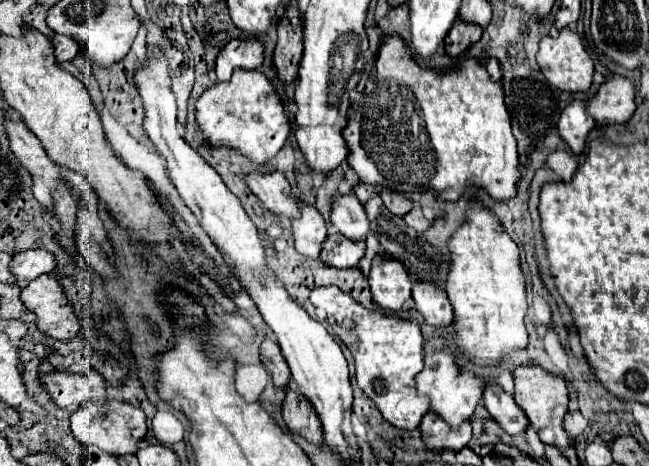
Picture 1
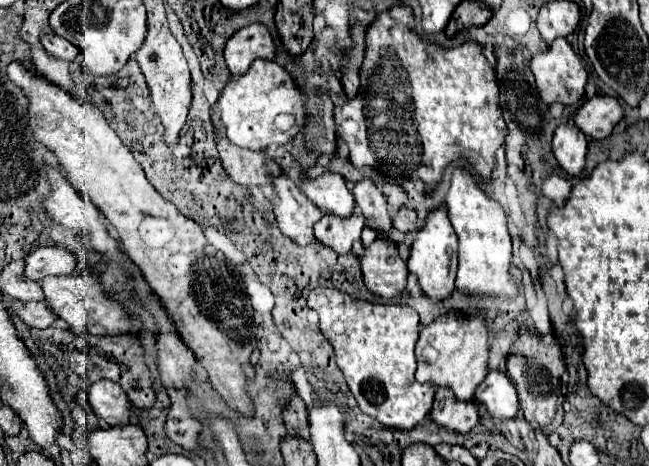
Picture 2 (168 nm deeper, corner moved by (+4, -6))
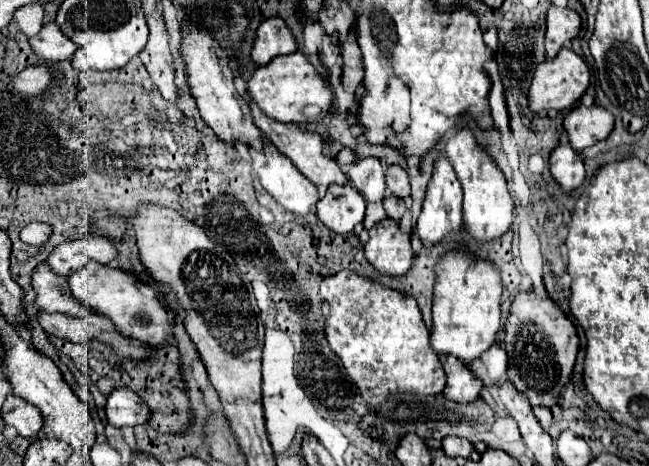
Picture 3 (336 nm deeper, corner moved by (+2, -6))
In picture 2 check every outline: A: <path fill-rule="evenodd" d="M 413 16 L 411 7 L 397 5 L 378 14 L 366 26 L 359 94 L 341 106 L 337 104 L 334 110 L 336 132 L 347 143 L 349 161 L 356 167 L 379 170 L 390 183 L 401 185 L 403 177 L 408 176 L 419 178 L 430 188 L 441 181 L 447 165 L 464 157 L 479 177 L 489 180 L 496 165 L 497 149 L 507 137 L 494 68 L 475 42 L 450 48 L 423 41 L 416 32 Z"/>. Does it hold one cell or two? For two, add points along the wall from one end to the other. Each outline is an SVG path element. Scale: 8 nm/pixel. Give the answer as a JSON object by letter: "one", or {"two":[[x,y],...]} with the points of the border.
{"A":"one"}

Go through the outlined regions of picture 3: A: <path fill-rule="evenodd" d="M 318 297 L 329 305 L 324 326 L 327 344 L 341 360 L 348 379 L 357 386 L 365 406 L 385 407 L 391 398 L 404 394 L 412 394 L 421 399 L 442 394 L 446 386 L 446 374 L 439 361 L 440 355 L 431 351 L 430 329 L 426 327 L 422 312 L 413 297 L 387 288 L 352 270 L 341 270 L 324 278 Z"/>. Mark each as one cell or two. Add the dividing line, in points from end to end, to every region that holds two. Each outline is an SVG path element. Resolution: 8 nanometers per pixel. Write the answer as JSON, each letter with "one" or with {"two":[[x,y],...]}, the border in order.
{"A":"one"}

